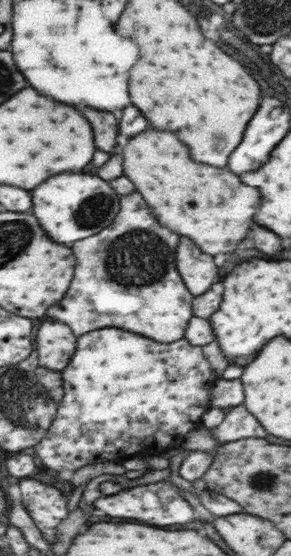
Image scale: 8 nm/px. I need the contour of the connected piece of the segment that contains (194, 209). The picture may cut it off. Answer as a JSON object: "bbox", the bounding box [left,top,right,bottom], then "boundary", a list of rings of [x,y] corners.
{"bbox":[121,129,259,255],"boundary":[[[145,129],[131,137],[121,151],[123,175],[149,199],[149,209],[169,231],[193,239],[207,255],[231,253],[247,235],[253,215],[259,209],[259,193],[253,187],[241,185],[237,173],[195,163],[189,159],[187,147],[167,131]]]}

